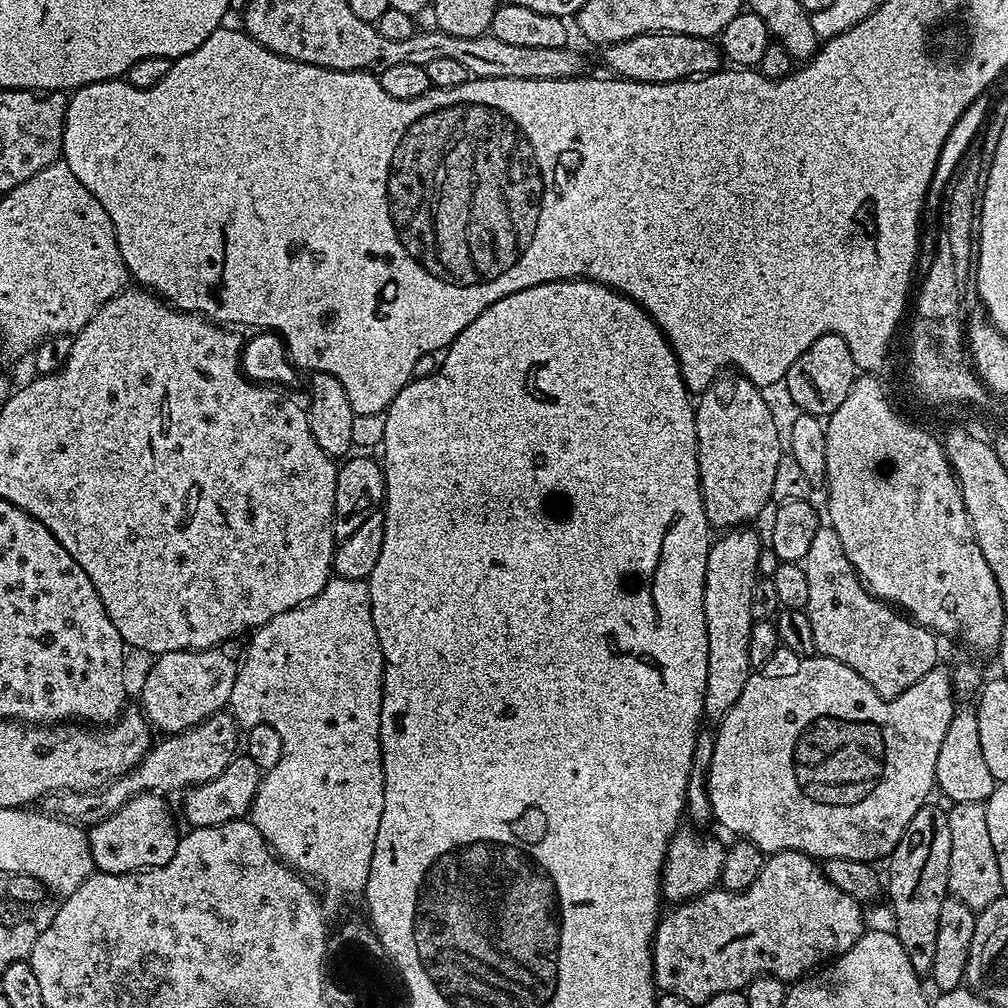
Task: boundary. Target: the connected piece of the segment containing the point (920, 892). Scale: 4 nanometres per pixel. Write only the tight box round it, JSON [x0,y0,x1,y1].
[886,804,950,976]

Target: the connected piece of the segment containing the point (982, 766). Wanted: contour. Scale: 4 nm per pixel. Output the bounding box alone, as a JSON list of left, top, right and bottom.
[935,707,997,804]

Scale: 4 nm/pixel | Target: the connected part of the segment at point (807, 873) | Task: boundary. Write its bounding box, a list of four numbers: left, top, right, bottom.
[652,850,866,1006]

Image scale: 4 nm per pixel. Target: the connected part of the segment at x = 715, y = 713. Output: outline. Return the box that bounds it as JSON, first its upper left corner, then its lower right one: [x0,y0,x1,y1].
[704,526,762,722]

